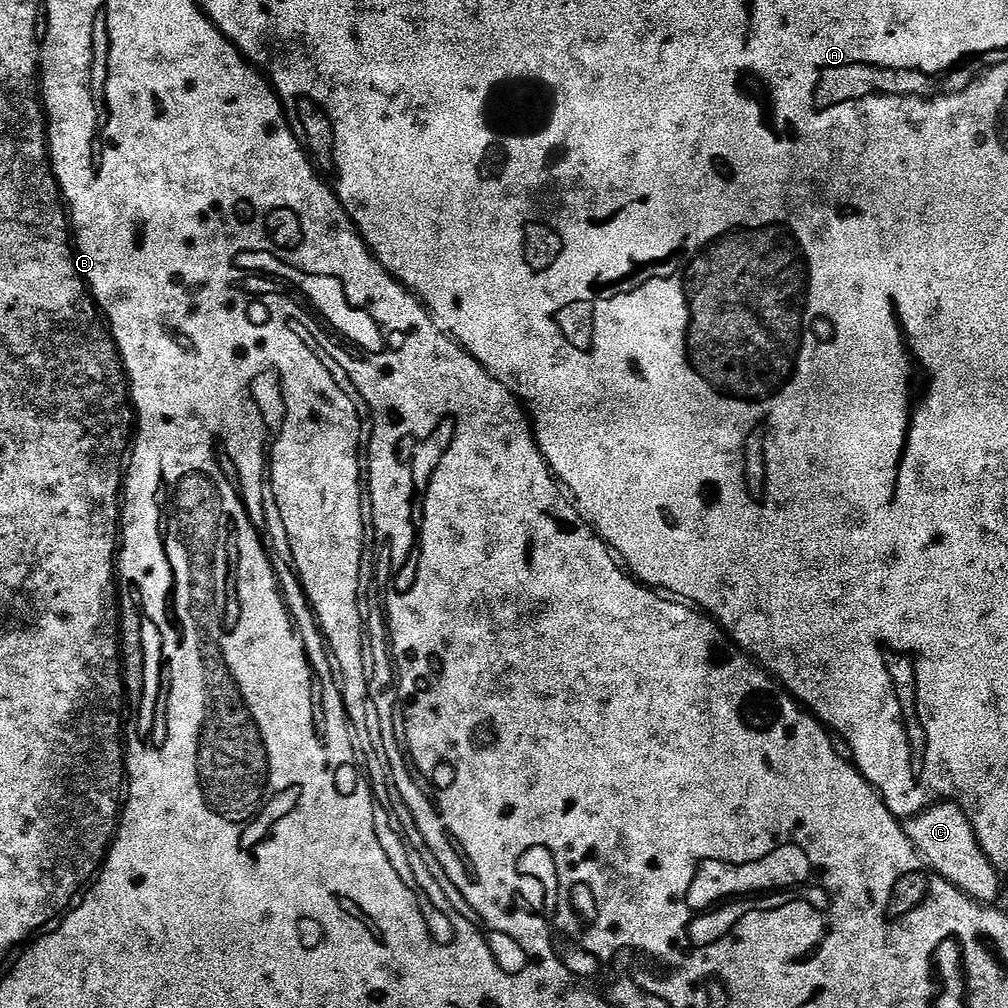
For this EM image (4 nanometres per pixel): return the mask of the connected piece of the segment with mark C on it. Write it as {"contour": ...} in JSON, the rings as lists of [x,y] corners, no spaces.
{"contour":[[[940,801],[918,815],[903,821],[904,832],[933,871],[962,889],[973,900],[983,904],[995,903],[1000,894],[1002,878],[981,849],[968,816],[955,801]]]}

